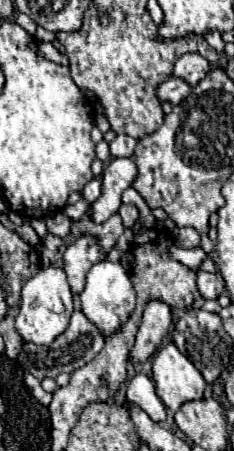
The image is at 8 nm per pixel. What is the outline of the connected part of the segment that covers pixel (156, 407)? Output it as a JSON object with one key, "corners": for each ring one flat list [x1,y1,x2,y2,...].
{"corners":[[137,374,128,382,128,400,138,404,154,422,166,420,166,408,154,392,154,384,150,378]]}

